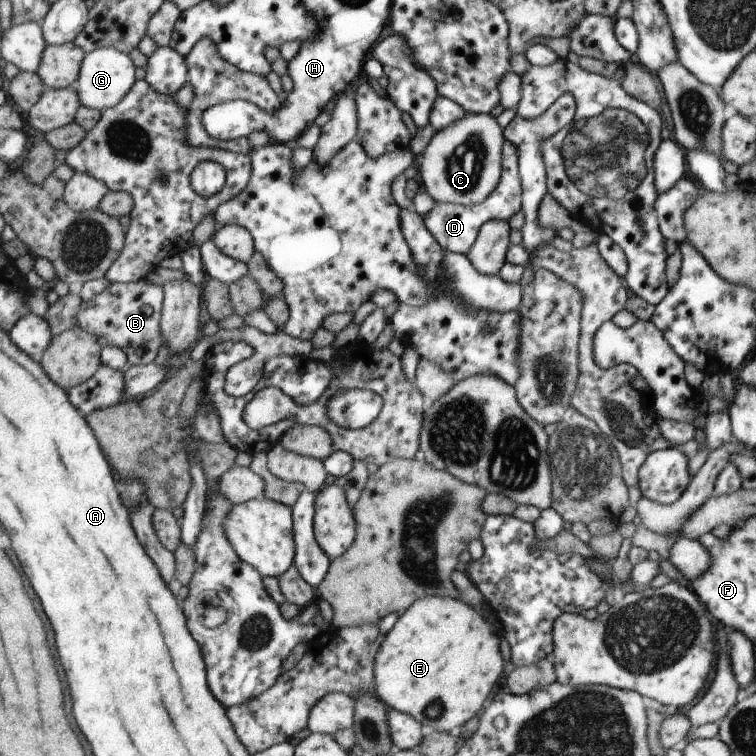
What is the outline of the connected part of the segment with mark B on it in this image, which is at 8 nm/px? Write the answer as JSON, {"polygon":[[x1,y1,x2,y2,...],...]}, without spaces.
{"polygon":[[141,279,127,284,110,284,93,301,83,302,78,323,81,328,97,335,102,346,107,343,118,346,125,351,128,364,143,366,153,363,159,338,159,310,161,310,163,291,155,285]]}

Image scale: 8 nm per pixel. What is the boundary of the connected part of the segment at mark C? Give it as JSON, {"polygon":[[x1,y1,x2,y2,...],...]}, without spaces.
{"polygon":[[463,113,460,121,436,131,420,154,420,189,435,203,461,206,480,203,499,182,504,139,502,129,489,113]]}

